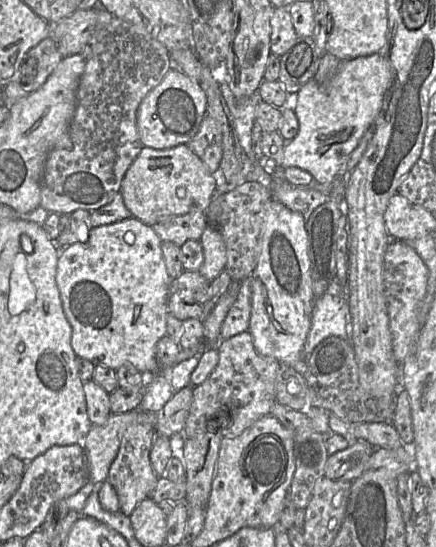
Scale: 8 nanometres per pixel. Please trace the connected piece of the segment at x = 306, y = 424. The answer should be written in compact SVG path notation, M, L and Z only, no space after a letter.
M276 402L270 414L277 418L284 428L293 433L295 473L288 496L296 509L305 509L310 501L316 482L325 474L325 467L329 457L325 444L325 436L314 429L311 419L303 412L289 409Z

